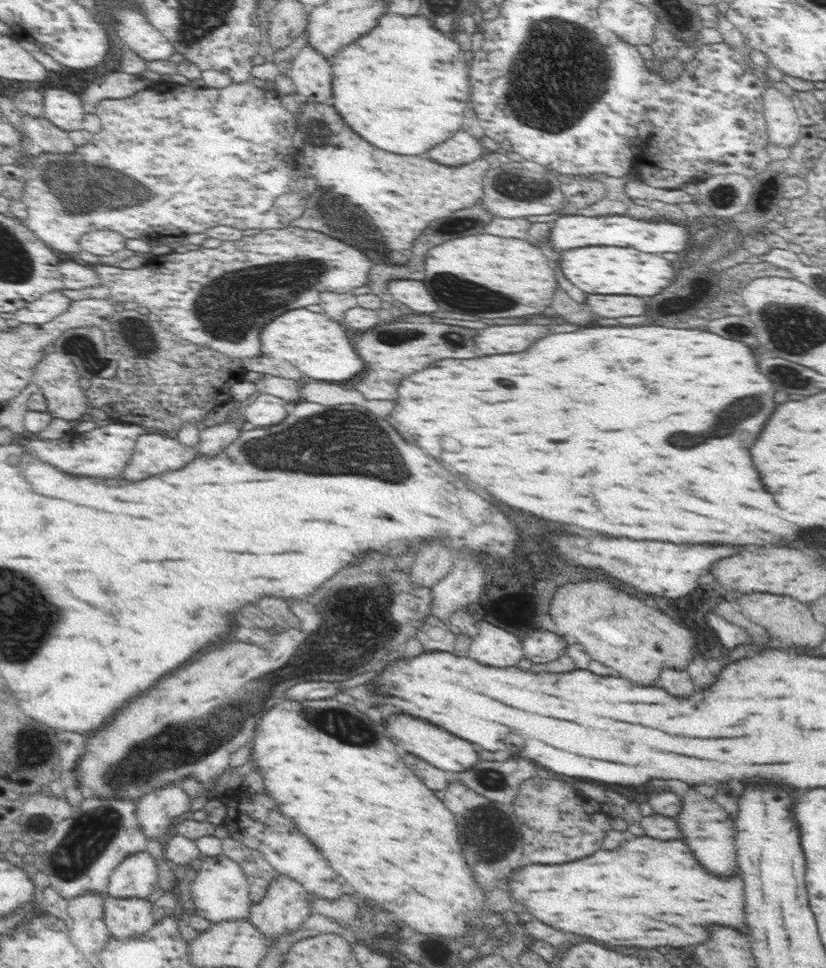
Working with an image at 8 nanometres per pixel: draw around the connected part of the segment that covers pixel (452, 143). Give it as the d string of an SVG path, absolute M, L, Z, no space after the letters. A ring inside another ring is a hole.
M458 130L452 138L438 144L436 148L432 148L428 152L428 158L436 160L440 164L452 166L452 168L460 168L464 164L474 163L487 153L480 136L478 136L479 132L476 132L476 134L474 132L476 131ZM470 134L474 134L474 136L470 136Z

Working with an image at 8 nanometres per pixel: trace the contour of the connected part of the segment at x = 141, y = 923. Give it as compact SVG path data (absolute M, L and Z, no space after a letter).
M159 898L104 899L104 922L114 936L132 936L152 928L162 907Z

